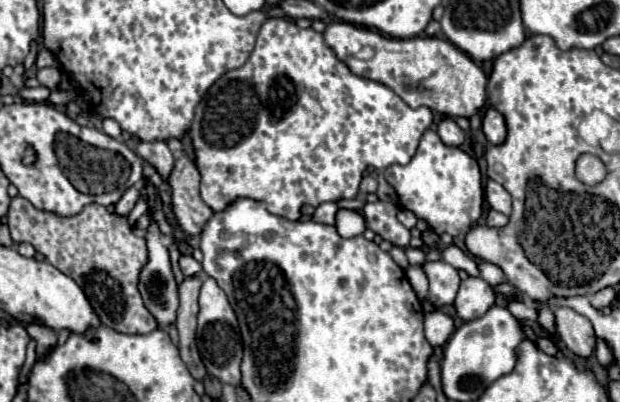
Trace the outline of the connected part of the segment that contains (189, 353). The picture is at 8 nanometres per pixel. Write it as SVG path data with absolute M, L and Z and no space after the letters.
M190 276L180 284L180 308L178 308L178 350L180 358L186 362L190 374L196 380L202 380L206 368L202 366L200 354L196 350L196 316L198 316L198 292L202 286L202 278Z

